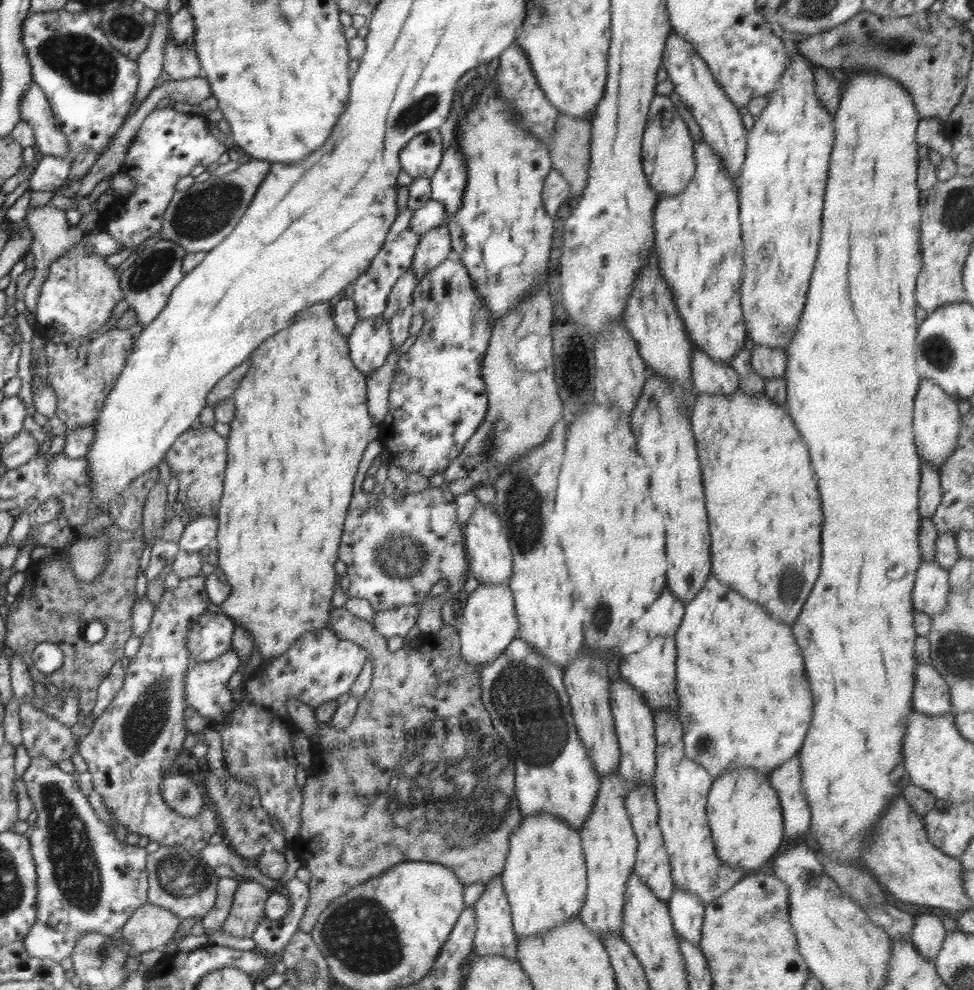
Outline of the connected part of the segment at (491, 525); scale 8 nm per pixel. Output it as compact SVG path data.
M476 502L474 513L463 526L463 536L469 570L476 583L508 584L512 575L513 554L507 533L494 509L484 502Z

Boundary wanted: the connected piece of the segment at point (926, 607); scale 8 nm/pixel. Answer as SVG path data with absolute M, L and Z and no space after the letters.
M934 558L920 561L911 594L913 610L922 611L930 618L944 611L950 591L949 570Z

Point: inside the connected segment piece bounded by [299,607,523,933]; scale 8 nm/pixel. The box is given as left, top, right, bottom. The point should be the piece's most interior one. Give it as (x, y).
(420, 774)

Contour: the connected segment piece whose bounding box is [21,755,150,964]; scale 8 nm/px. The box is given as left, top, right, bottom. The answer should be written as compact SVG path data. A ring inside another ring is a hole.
M46 755L31 759L21 779L38 816L29 831L32 835L32 856L38 866L38 919L22 945L29 956L56 960L60 964L74 954L80 938L90 932L118 937L127 920L147 904L147 892L150 890L147 873L149 854L144 847L120 842L113 827L96 816L88 797L80 791L72 774L60 770L58 764Z

